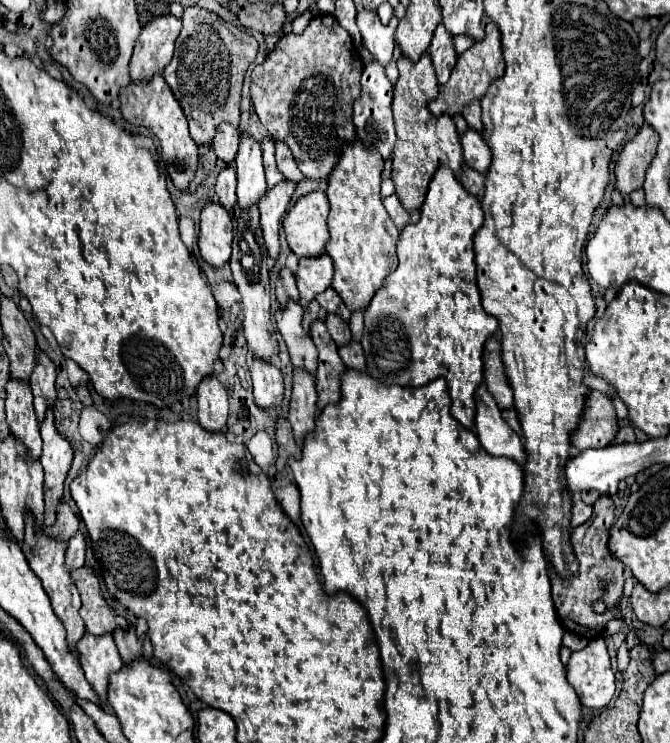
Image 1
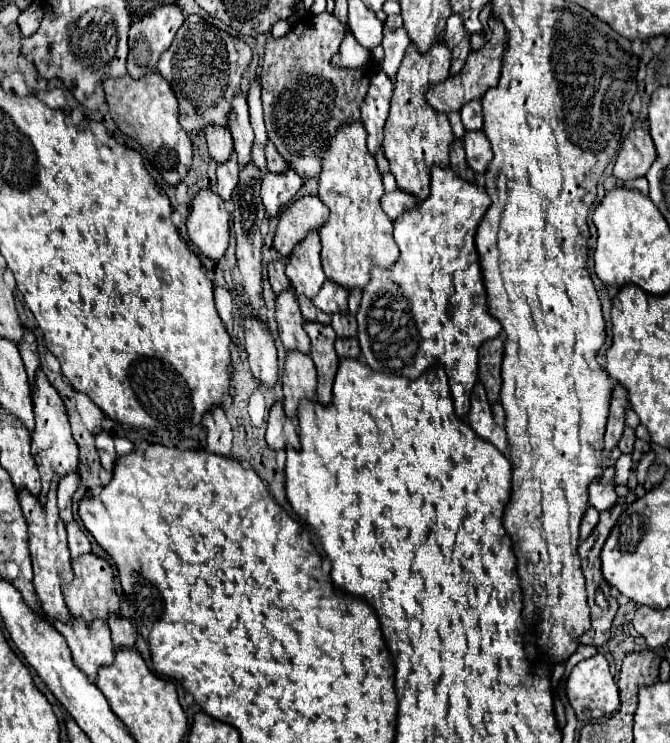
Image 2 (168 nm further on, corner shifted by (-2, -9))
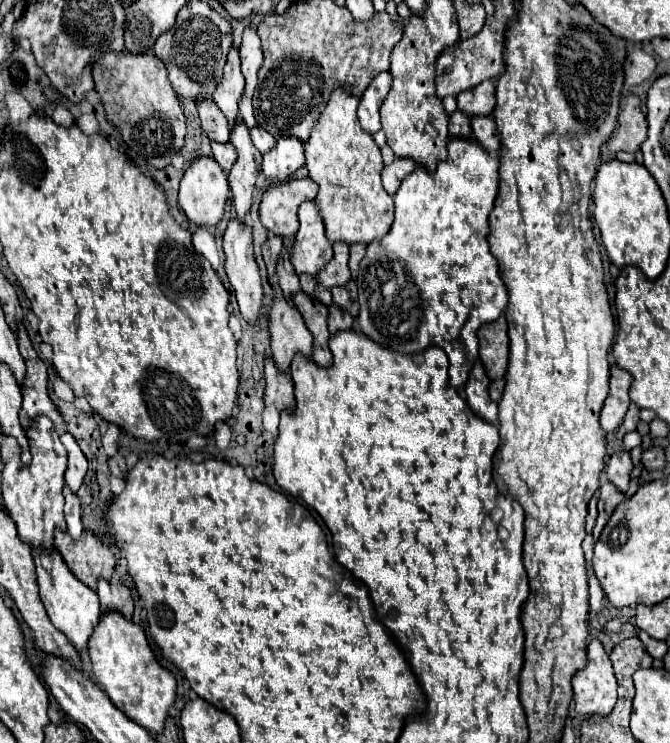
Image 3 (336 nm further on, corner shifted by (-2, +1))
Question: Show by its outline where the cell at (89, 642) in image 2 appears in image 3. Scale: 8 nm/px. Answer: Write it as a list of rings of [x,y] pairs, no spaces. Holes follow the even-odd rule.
[[[55,549],[51,553],[49,551],[33,551],[33,557],[35,557],[35,567],[37,567],[37,583],[39,583],[41,601],[47,609],[47,615],[49,615],[51,623],[61,633],[65,633],[65,637],[77,649],[77,653],[83,655],[87,651],[89,637],[93,635],[93,629],[95,629],[95,625],[99,623],[99,617],[101,617],[101,607],[99,607],[97,593],[93,589],[89,589],[87,585],[83,585],[69,571],[69,567],[63,563],[61,555]]]

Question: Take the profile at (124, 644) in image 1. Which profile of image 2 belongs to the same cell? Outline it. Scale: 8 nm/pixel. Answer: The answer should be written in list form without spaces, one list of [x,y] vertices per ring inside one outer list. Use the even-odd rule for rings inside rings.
[[[109,613],[107,623],[111,629],[111,639],[113,639],[115,647],[121,647],[121,645],[133,647],[135,645],[137,631],[135,631],[135,625],[127,617],[121,617],[117,613]]]

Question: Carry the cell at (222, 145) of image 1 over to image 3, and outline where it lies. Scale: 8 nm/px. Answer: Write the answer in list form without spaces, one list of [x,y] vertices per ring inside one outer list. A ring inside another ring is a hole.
[[[211,99],[199,101],[197,109],[199,109],[201,127],[207,133],[207,137],[211,141],[217,141],[217,143],[227,143],[229,135],[231,135],[231,129],[229,129],[229,123],[227,123],[225,115],[221,113],[221,109]]]

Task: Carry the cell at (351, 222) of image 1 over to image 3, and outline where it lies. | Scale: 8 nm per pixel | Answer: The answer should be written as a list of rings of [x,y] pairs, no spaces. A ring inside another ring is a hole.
[[[343,89],[331,93],[331,99],[305,145],[309,177],[319,185],[315,205],[325,223],[327,239],[349,247],[369,245],[371,241],[385,237],[393,223],[393,197],[387,195],[381,185],[381,151],[371,135],[361,129],[357,105],[359,99]]]

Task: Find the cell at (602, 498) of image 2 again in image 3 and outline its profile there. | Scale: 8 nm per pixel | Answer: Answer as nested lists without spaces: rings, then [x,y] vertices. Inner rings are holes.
[[[617,451],[611,455],[607,467],[605,467],[605,479],[613,483],[619,491],[627,491],[629,485],[629,473],[631,473],[631,455],[629,451]]]

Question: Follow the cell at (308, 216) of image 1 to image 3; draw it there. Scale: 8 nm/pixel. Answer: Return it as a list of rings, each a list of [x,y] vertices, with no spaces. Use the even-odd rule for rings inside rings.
[[[293,179],[269,187],[261,199],[259,215],[265,229],[279,237],[293,237],[299,229],[297,209],[303,201],[313,201],[317,183],[311,179]]]

